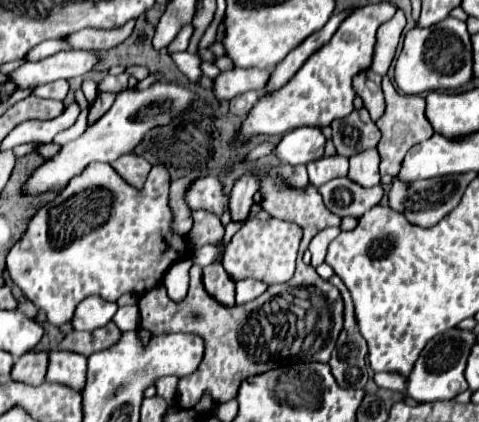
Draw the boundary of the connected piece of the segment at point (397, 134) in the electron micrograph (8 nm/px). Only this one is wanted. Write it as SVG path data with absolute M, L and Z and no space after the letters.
M387 75L382 79L382 89L386 95L386 113L380 117L380 121L376 121L376 127L382 133L382 139L378 143L378 153L382 157L380 161L380 175L390 175L394 177L400 171L400 163L404 159L404 155L408 153L408 149L424 139L428 139L434 131L430 121L424 117L424 97L408 97L408 95L400 95L390 77Z

